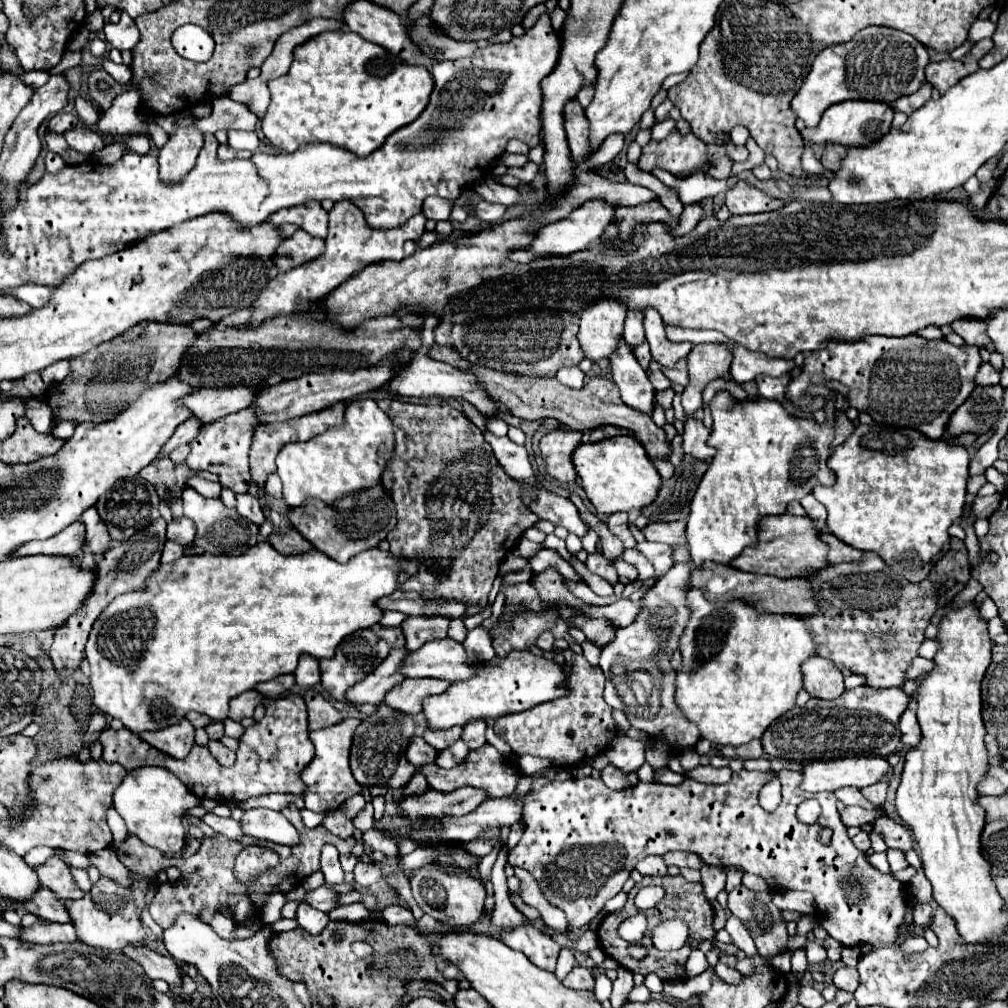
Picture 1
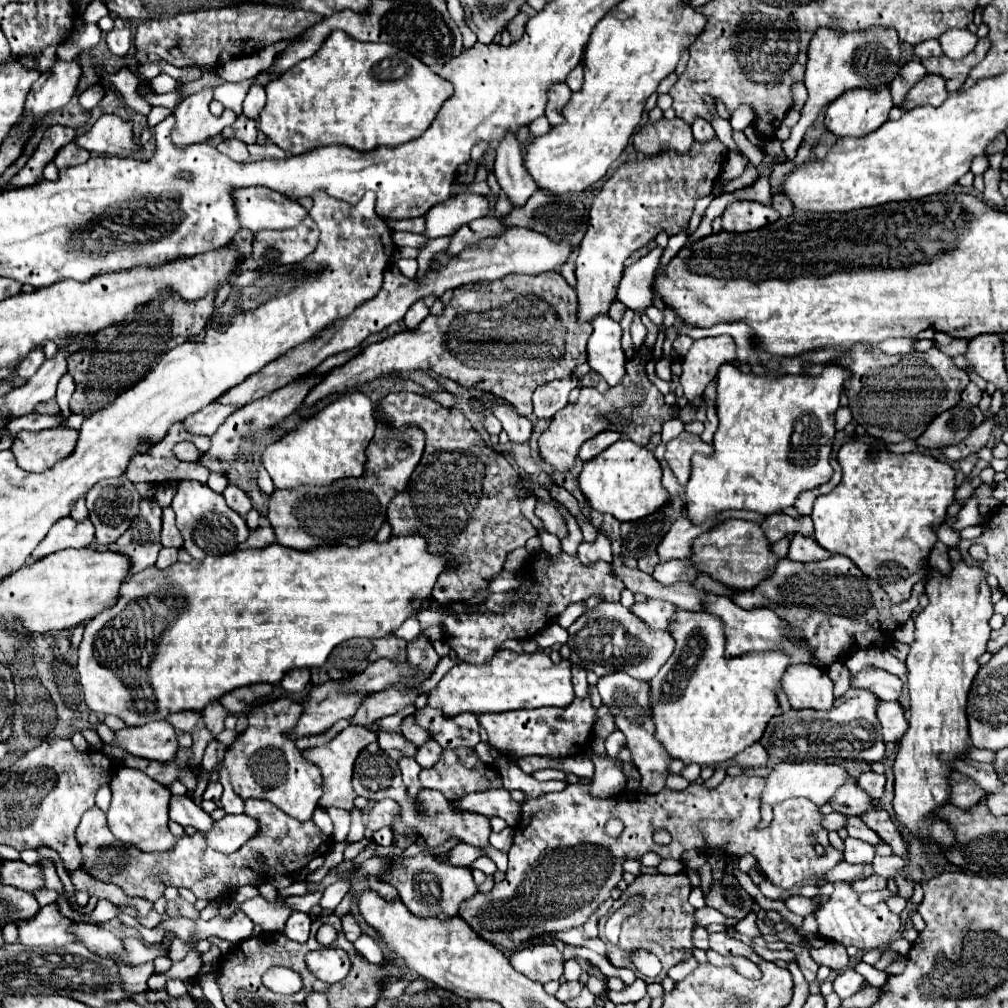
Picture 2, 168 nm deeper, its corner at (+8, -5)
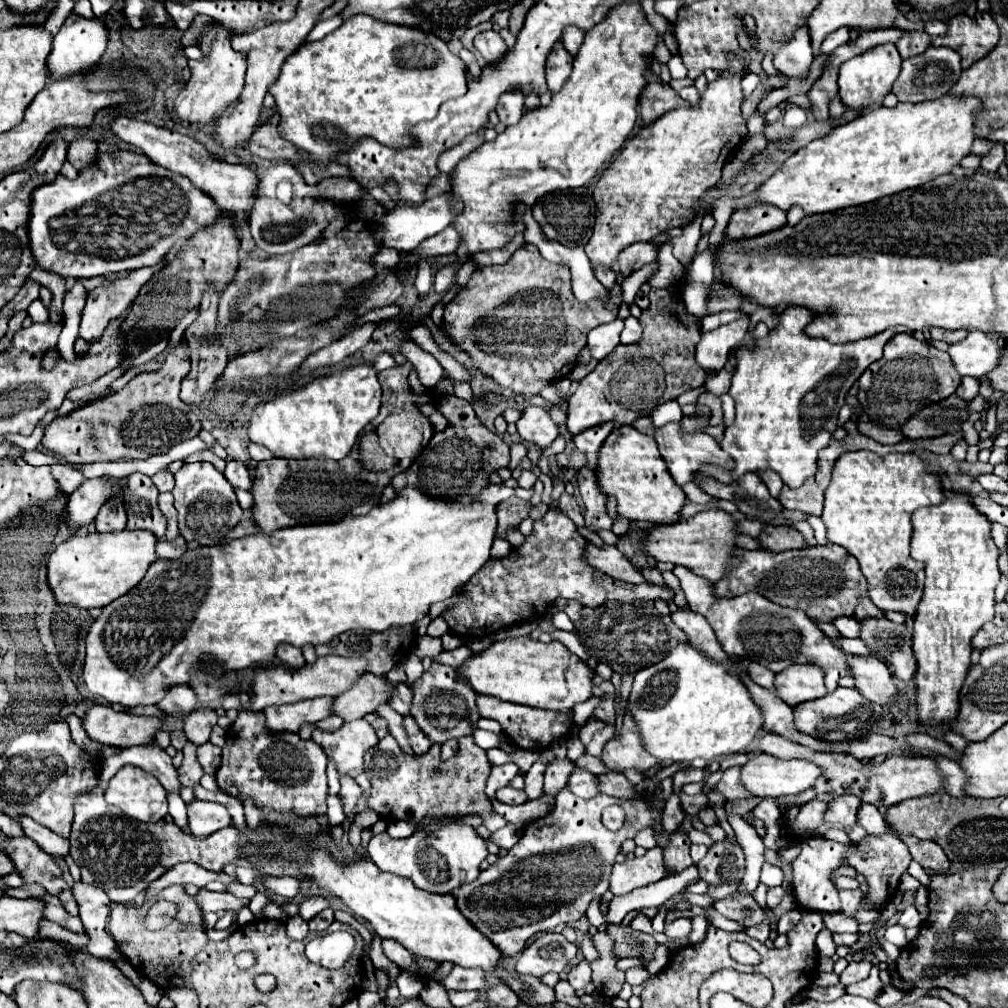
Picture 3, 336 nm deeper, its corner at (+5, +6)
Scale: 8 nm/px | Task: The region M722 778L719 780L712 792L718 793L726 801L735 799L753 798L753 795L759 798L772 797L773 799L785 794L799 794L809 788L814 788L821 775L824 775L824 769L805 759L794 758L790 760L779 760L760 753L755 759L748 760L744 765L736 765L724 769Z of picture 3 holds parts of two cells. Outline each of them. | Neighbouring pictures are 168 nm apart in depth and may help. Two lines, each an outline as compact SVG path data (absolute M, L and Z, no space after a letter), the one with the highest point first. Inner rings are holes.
M760 753L755 759L748 760L742 765L741 780L749 792L759 798L772 797L773 799L785 794L799 794L809 788L814 788L824 769L805 759L794 758L790 760L779 760Z
M736 765L724 769L722 772L722 778L719 780L715 788L712 789L712 792L718 793L726 801L732 801L735 799L745 799L753 798L753 793L749 792L748 788L745 788L744 783L740 778L741 776L742 765Z

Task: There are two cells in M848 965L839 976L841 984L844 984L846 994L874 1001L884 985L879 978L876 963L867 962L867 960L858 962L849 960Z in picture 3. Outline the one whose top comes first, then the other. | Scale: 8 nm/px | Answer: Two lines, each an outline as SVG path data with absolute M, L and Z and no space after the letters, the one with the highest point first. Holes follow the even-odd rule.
M849 960L849 966L839 976L841 984L847 987L847 985L853 985L868 978L873 964L873 962L867 962L867 960L859 960L858 962Z
M874 963L868 978L860 980L860 982L853 985L847 985L847 987L845 987L846 994L856 995L874 1001L876 996L879 995L881 987L884 985L879 978L878 971L878 967L876 963Z

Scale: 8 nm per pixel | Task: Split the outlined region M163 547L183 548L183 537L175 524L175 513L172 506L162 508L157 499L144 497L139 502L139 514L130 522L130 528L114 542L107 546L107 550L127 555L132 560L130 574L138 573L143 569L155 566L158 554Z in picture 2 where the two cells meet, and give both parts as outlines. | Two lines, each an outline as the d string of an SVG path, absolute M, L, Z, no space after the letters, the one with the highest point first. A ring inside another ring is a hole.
M144 497L139 502L139 514L130 522L130 528L107 550L127 555L132 560L130 574L155 566L163 548L160 543L163 508L157 499Z
M172 506L163 508L161 515L160 543L166 548L183 548L183 537L175 524L175 513Z

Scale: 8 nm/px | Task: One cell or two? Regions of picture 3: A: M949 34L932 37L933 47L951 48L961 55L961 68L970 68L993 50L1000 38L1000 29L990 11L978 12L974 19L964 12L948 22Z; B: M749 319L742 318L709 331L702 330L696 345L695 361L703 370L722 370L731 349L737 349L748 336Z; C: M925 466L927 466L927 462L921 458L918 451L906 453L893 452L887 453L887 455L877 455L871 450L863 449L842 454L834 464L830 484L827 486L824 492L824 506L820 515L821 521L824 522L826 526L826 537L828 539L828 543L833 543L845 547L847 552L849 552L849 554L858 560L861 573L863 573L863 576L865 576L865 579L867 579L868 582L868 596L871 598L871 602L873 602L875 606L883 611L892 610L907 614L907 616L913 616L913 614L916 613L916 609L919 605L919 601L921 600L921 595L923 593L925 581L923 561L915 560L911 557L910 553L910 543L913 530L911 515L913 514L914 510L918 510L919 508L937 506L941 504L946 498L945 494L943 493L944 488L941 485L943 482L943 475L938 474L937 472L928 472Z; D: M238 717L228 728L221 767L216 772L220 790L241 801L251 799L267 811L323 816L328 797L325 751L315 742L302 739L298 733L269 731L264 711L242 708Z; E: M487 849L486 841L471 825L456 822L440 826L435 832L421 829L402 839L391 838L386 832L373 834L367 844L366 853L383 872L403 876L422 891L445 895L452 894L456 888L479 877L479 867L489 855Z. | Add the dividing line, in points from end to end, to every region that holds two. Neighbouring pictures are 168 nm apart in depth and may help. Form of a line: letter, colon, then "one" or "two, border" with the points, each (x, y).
A: one
B: one
C: one
D: one
E: one

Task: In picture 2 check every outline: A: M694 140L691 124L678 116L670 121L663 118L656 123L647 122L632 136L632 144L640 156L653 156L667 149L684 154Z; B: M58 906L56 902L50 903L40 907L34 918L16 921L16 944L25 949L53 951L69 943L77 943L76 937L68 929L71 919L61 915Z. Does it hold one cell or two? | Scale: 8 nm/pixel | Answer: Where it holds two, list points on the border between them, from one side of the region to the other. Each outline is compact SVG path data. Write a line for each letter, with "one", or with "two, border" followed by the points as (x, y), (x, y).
A: one
B: one

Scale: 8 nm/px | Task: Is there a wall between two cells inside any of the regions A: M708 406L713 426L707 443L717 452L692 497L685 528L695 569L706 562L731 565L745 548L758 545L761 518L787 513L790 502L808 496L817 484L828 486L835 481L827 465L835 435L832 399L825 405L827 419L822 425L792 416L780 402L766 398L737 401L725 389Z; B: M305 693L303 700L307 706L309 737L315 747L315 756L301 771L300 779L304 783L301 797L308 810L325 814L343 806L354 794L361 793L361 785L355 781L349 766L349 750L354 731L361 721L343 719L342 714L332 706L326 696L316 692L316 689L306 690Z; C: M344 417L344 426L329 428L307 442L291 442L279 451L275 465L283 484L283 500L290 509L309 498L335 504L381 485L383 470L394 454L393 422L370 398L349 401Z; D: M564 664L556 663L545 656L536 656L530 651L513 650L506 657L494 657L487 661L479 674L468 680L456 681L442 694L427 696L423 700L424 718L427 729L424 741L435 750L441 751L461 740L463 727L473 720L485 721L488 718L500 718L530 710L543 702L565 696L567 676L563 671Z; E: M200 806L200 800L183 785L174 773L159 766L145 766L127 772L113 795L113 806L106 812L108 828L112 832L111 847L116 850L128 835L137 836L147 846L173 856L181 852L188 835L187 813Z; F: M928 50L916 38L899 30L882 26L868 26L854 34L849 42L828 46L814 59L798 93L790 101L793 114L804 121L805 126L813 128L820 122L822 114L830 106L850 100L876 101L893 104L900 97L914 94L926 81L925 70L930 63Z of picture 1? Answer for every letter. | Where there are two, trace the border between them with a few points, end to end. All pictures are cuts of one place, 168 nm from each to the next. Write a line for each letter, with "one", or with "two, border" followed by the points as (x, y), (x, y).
A: one
B: two, border (343, 719), (336, 724), (309, 731)
C: one
D: two, border (463, 726), (454, 725), (446, 729), (437, 730), (427, 729)
E: two, border (113, 806), (113, 809), (123, 819), (129, 834)
F: one

